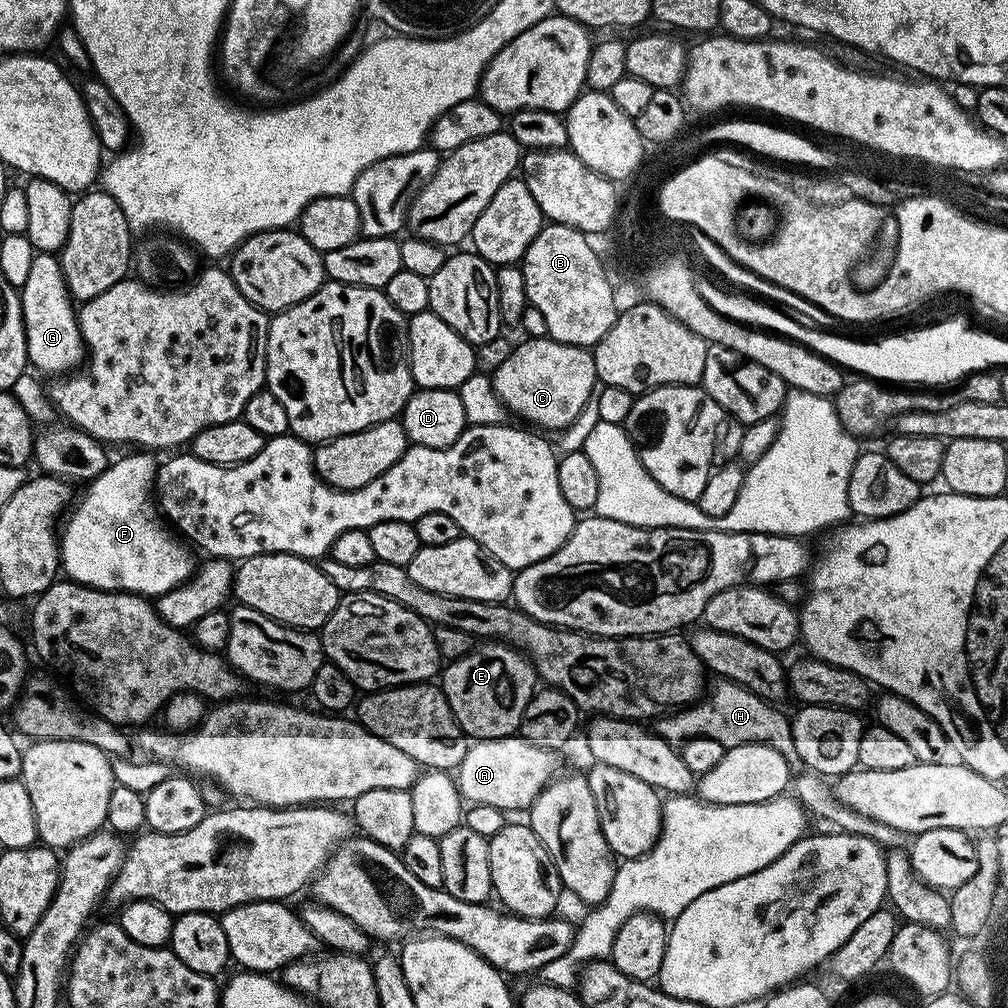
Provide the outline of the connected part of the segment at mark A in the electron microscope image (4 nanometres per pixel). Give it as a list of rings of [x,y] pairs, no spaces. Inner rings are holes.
[[[519,734],[478,740],[469,743],[466,758],[455,769],[454,779],[461,797],[469,805],[485,804],[511,814],[519,808],[531,808],[538,794],[557,775],[560,760],[556,756],[559,755],[553,749],[538,746]]]

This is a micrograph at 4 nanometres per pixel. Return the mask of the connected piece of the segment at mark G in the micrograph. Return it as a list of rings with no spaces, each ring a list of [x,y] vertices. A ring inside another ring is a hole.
[[[49,252],[37,253],[30,264],[29,277],[23,283],[20,304],[26,334],[29,365],[49,376],[75,371],[85,359],[86,349],[81,338],[78,314],[62,274],[59,257]]]

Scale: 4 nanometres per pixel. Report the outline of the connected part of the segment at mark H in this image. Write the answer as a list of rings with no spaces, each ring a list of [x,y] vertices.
[[[721,681],[711,692],[696,704],[663,717],[656,730],[670,743],[680,744],[698,736],[714,738],[725,749],[744,744],[768,744],[773,746],[789,764],[797,765],[797,747],[789,717],[784,716],[773,703],[753,694],[748,688],[731,681]]]

